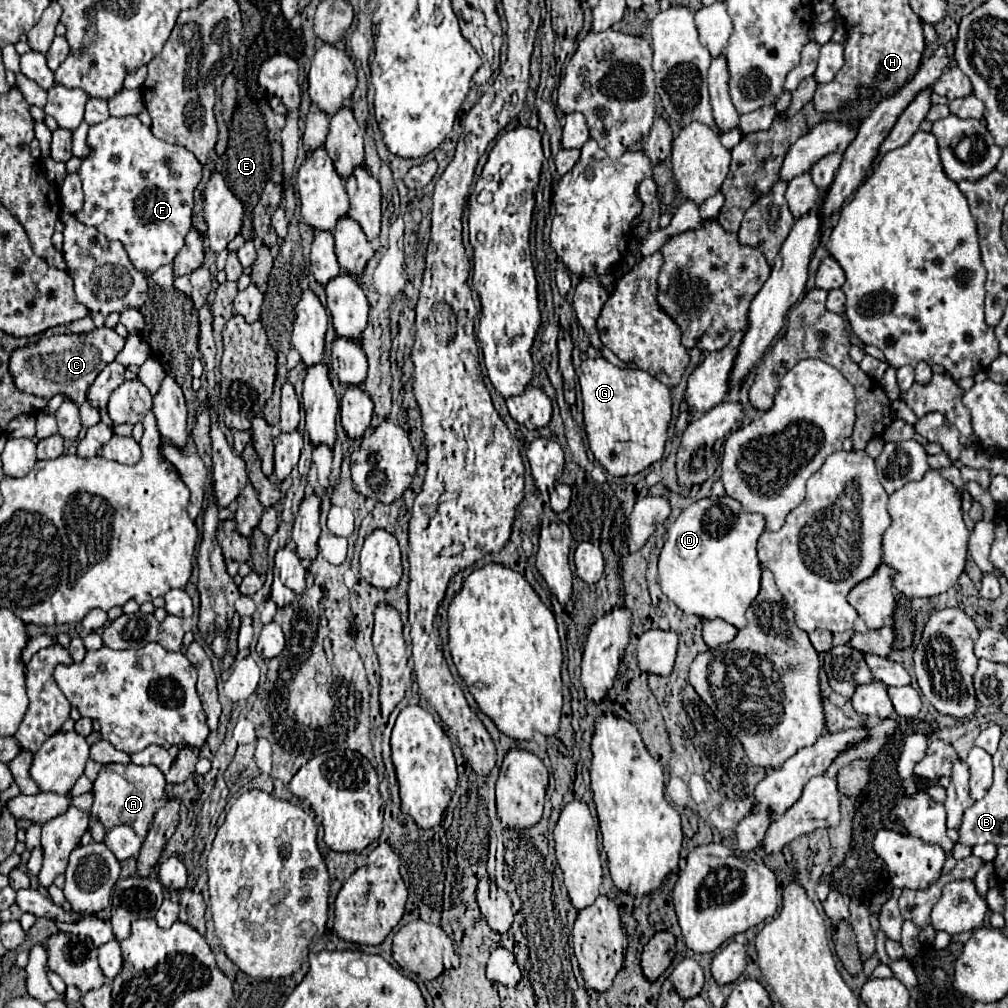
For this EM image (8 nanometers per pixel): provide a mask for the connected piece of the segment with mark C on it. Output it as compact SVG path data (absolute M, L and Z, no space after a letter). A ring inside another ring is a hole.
M107 327L93 329L91 333L81 333L81 335L43 337L41 341L29 343L11 353L9 373L13 377L15 387L23 393L45 397L45 399L51 399L53 395L63 393L69 401L81 407L81 403L85 401L87 385L91 385L91 381L97 377L97 373L105 365L115 361L123 345L125 345L125 339Z

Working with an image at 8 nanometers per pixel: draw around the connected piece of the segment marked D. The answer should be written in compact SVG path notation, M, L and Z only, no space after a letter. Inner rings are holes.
M707 497L691 503L665 533L667 539L659 555L661 591L685 613L723 619L737 629L745 627L745 611L759 593L757 539L763 531L763 517L743 513L739 501L731 497Z

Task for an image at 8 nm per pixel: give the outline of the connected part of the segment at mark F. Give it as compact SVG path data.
M131 115L109 117L107 121L93 125L89 129L87 143L91 147L91 155L83 159L79 169L85 191L85 205L77 213L79 221L83 221L85 225L95 225L107 235L107 239L123 241L131 263L139 271L153 273L157 267L173 263L175 255L183 247L185 235L191 231L193 191L201 181L203 165L185 147L157 139L147 125Z

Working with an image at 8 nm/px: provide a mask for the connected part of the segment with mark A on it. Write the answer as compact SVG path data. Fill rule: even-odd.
M103 765L95 783L93 783L93 807L89 811L91 819L99 819L105 831L111 831L117 825L129 825L139 837L147 835L147 829L157 813L161 799L165 797L165 777L155 765Z

